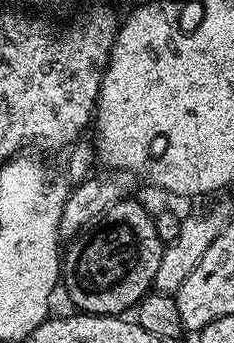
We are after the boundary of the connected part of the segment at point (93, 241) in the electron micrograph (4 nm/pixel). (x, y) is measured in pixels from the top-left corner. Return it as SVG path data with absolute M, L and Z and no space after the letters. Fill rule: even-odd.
M121 200L112 205L87 235L76 259L63 259L62 286L68 289L68 298L77 311L123 315L153 289L166 243L158 236L155 217L148 215L142 203L132 201Z

